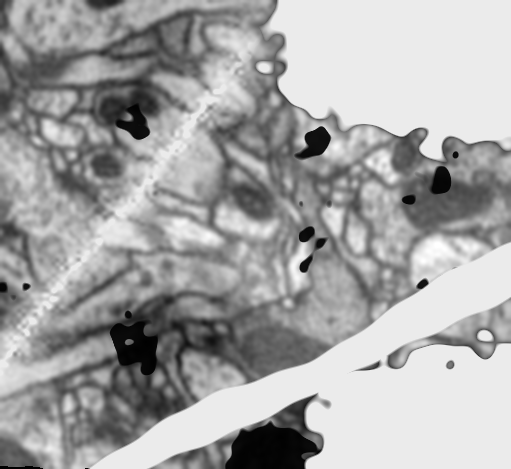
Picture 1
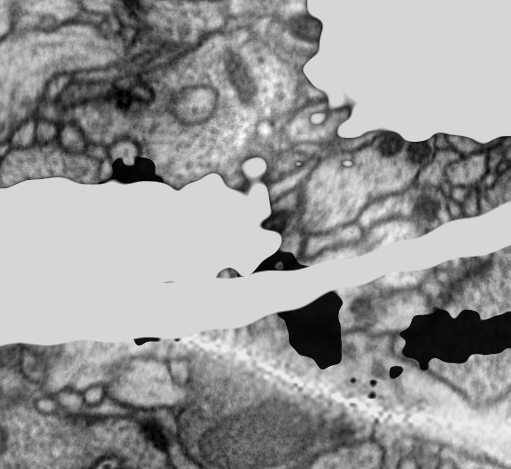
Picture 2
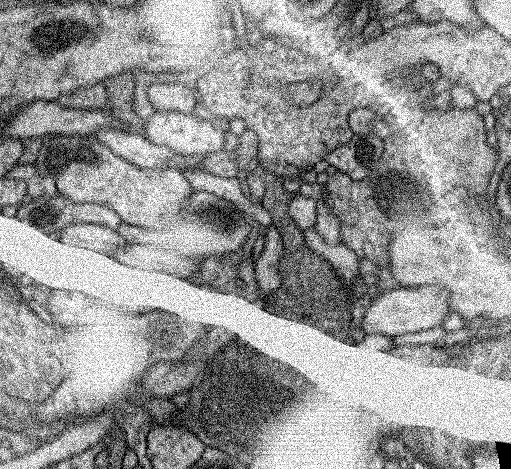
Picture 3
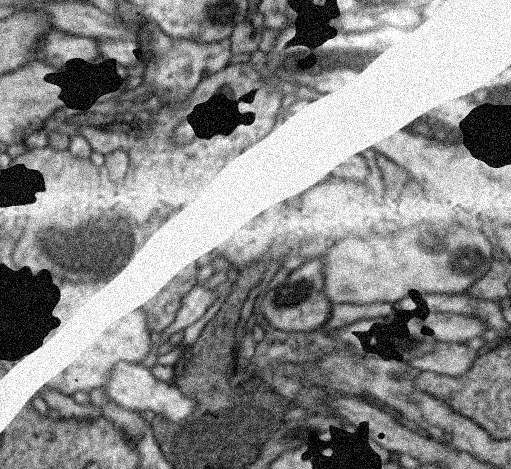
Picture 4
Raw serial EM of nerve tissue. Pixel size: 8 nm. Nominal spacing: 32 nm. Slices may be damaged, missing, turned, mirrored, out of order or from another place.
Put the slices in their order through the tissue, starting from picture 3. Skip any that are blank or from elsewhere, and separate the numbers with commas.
3, 1, 2, 4

